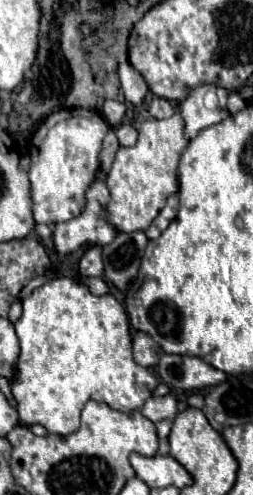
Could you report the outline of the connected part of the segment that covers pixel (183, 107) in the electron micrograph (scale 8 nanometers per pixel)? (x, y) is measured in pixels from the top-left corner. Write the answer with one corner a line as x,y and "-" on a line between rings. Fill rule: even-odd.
202,85
192,89
192,93
180,103
180,115
184,119
184,135
186,139
194,139
194,135
198,135
202,129
220,123
222,119
226,119
230,113
226,109
226,97
228,97
228,89
216,87
216,85
-
206,93
216,93
218,97
218,107
208,109
204,103

